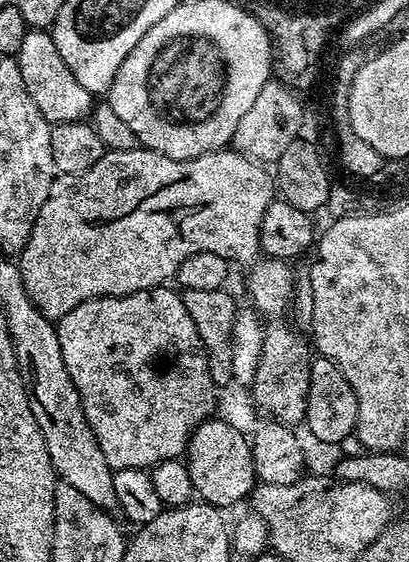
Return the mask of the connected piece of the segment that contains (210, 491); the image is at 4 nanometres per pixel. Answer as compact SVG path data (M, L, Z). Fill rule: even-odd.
M222 419L202 421L191 432L185 450L185 464L189 479L193 479L196 494L206 504L216 507L235 505L242 497L243 500L248 498L257 484L253 455L247 437L237 427L231 427Z

